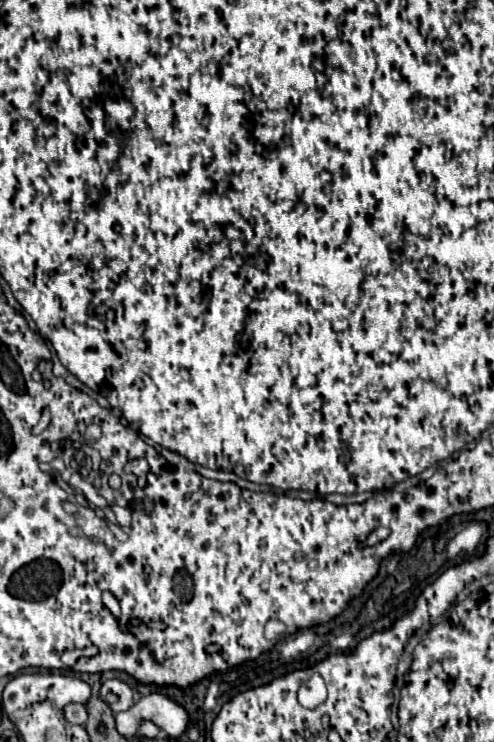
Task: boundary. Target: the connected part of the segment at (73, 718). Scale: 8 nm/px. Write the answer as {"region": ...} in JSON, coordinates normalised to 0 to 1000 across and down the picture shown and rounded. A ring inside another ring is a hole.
{"region":[[[138,949],[138,951],[130,954],[130,962],[134,962],[134,970],[138,970],[138,973],[158,976],[158,978],[170,978],[170,976],[174,976],[174,968],[178,968],[170,949]]]}

